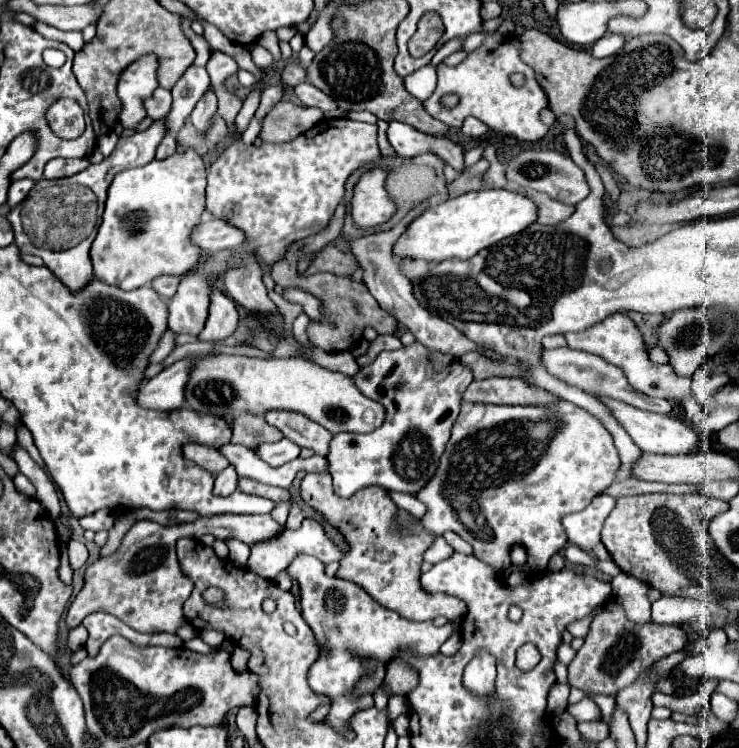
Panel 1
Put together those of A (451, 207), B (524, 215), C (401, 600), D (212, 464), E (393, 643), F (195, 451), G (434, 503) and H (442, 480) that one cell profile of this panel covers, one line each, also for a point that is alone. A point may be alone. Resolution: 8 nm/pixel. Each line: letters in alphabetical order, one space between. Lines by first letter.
A B
C
D F
E
G H

